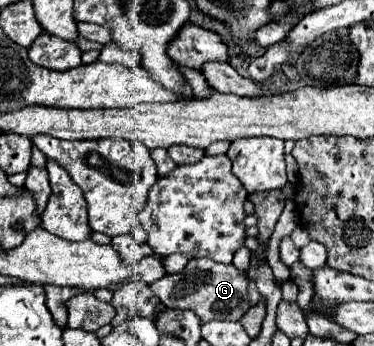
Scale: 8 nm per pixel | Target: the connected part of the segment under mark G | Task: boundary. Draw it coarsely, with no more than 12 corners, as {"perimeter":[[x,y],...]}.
{"perimeter":[[192,259],[150,283],[166,307],[202,323],[250,309],[248,275],[232,263]]}

